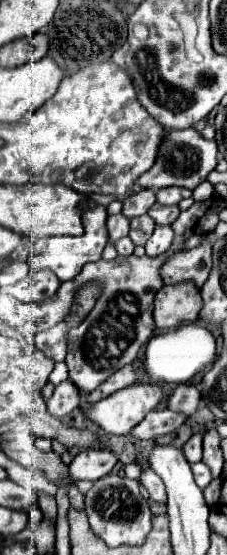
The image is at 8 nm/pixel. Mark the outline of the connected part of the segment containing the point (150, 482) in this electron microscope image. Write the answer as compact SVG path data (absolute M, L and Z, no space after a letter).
M151 469L143 471L141 473L141 483L147 487L149 491L149 501L155 501L155 503L167 503L167 497L165 497L165 485L161 481L161 477L157 473L153 473Z

